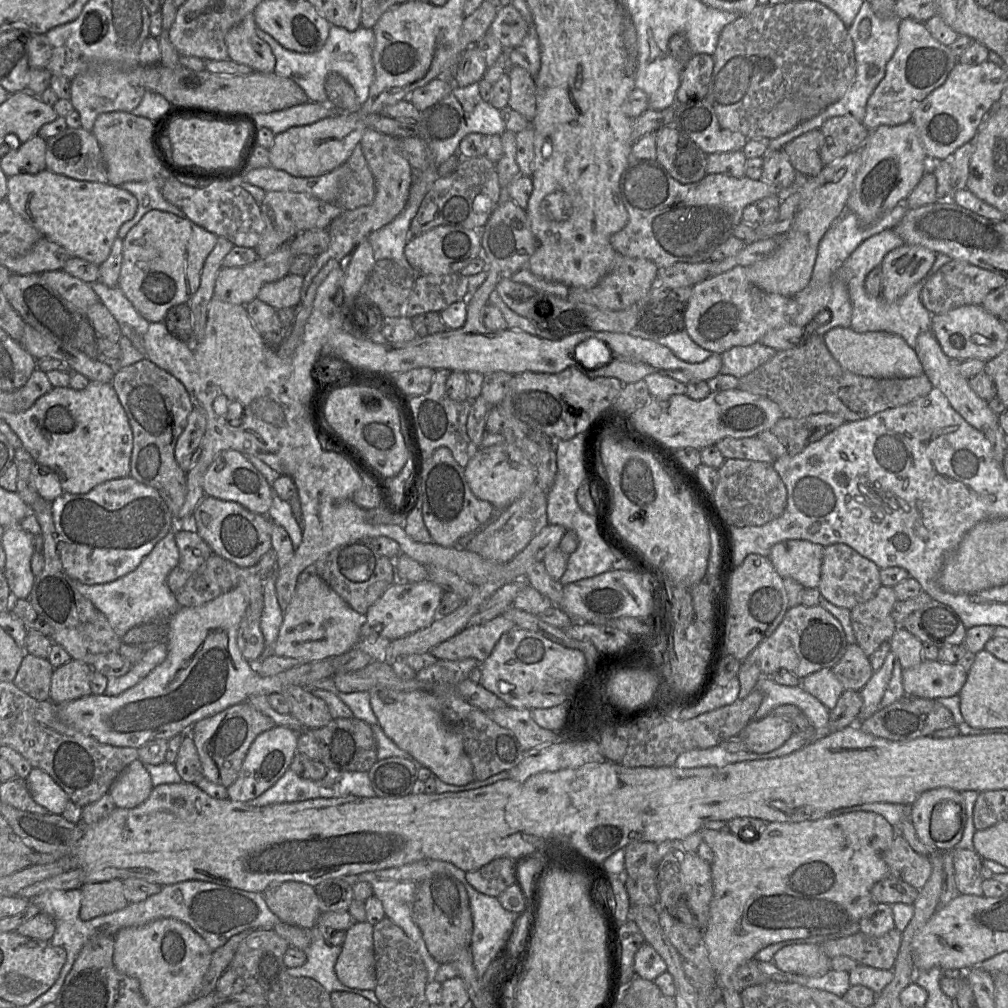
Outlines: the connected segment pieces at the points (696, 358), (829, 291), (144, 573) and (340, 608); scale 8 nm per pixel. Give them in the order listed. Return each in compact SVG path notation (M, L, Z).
M635 327L629 334L646 340L653 340L669 348L675 356L688 363L703 362L714 354L695 343L686 330L665 337L658 337Z
M900 204L868 225L861 225L856 214L846 210L829 228L819 243L810 283L794 296L798 305L798 312L794 317L793 323L805 328L806 325L816 321L815 333L821 336L835 327L849 327L853 307L848 289L842 281L835 279L834 275L850 254L865 239L882 231L894 229L907 210L907 205Z
M176 529L170 530L158 541L141 563L126 575L103 584L84 584L72 580L76 589L107 618L114 632L122 636L132 627L149 621L167 621L181 607L175 594L168 588L167 577L179 561L175 542Z
M310 575L303 583L297 584L292 601L284 612L284 619L274 646L274 654L280 657L297 659L301 662L301 664L321 661L325 658L333 658L335 656L342 655L357 645L360 640L360 629L365 622L366 616L352 609L322 578L317 575Z

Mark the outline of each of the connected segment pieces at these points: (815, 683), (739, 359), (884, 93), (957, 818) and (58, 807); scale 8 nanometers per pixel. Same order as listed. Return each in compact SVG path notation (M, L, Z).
M823 668L801 679L800 686L816 697L826 708L833 709L844 692L831 668Z
M760 342L749 346L735 346L722 354L721 374L740 379L769 361L778 351Z
M900 19L898 46L886 65L885 76L870 95L862 124L872 131L879 126L895 126L912 120L916 106L941 86L958 58L936 40L923 22Z
M950 800L937 803L931 814L930 834L936 841L948 841L955 836L961 824L961 808Z
M33 767L25 782L36 803L45 807L51 814L62 815L70 799L48 773Z

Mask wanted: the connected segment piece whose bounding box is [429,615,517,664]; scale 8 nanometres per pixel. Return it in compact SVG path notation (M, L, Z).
M500 615L484 624L466 627L429 652L438 660L474 658L481 664L490 656L500 638L515 627L512 620Z

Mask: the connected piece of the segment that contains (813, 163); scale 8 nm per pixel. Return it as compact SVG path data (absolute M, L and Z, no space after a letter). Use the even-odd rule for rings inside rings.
M816 129L792 140L782 151L798 175L811 178L817 176L825 166L820 157L821 145L822 133Z

